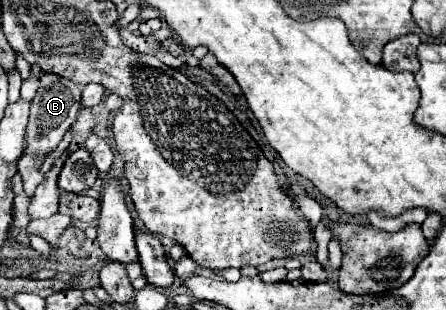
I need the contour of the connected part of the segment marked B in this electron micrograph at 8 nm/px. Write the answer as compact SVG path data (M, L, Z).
M41 73L39 89L37 89L37 95L31 103L25 153L37 153L37 155L45 153L45 155L49 155L59 145L59 141L67 133L67 129L73 125L79 109L81 109L81 87L79 85L71 83L69 79L59 77L55 73Z

